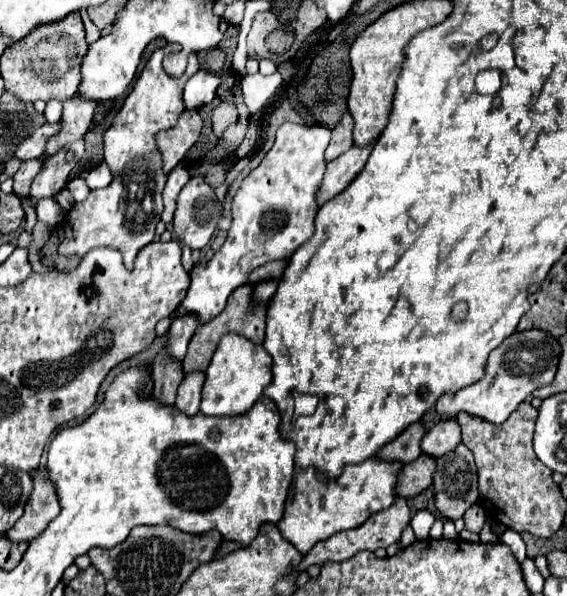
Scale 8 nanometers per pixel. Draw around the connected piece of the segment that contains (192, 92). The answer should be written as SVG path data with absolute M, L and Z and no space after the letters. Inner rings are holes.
M199 69L185 85L183 99L185 99L187 109L199 109L199 107L211 103L217 87L219 87L219 75Z

